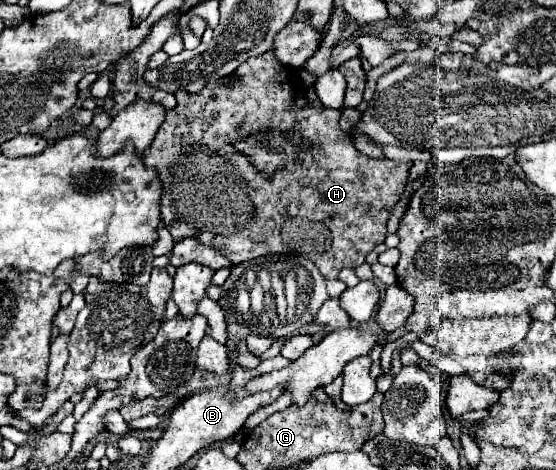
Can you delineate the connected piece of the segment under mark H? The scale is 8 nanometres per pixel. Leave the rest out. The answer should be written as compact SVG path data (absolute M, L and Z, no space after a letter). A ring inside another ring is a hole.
M274 50L248 58L248 62L236 70L236 82L230 86L228 82L216 80L200 94L174 94L178 106L166 112L166 120L158 128L156 138L150 144L150 152L144 154L144 166L158 172L162 186L162 222L170 230L174 242L194 236L206 246L220 250L232 264L266 254L296 254L312 260L324 278L338 278L342 268L362 266L366 262L366 254L372 252L376 244L384 242L388 234L388 218L406 188L412 164L360 154L352 138L348 138L338 126L340 110L318 108L304 94L306 90L300 82L298 70L280 64ZM266 130L280 130L282 134L288 134L288 142L294 146L306 144L306 150L298 152L296 162L276 170L272 176L262 174L250 160L246 160L246 154L232 146L248 136L256 136L256 132L258 136L260 132L264 136Z

